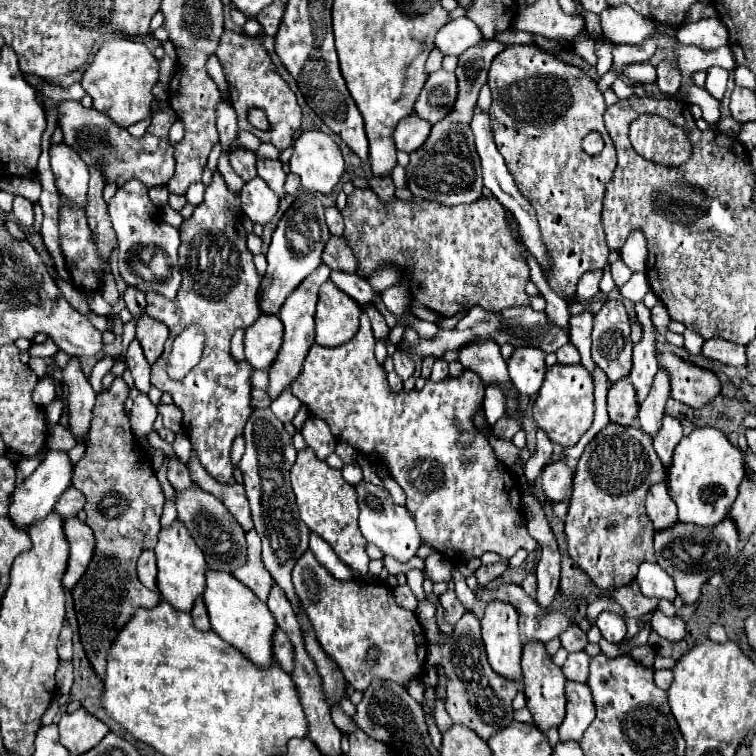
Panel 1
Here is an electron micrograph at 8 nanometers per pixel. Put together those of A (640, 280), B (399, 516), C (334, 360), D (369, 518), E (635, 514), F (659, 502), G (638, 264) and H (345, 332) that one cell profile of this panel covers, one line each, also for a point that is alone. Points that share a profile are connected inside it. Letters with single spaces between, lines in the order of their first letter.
A
B D
C
E
F
G
H

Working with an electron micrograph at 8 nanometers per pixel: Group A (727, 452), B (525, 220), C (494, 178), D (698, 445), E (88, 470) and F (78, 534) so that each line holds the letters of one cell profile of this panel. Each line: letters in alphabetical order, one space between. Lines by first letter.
A D
B C
E
F

